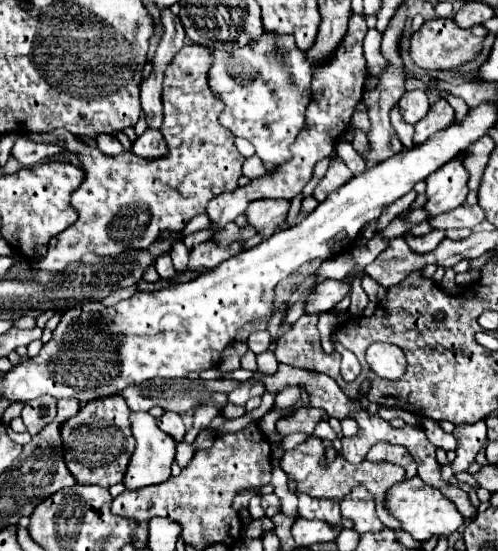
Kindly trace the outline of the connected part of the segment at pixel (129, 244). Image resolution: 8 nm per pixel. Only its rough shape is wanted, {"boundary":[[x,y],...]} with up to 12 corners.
{"boundary":[[183,46],[163,80],[169,146],[107,156],[67,130],[77,222],[35,268],[145,250],[233,192],[245,158],[219,124],[211,52]]}

